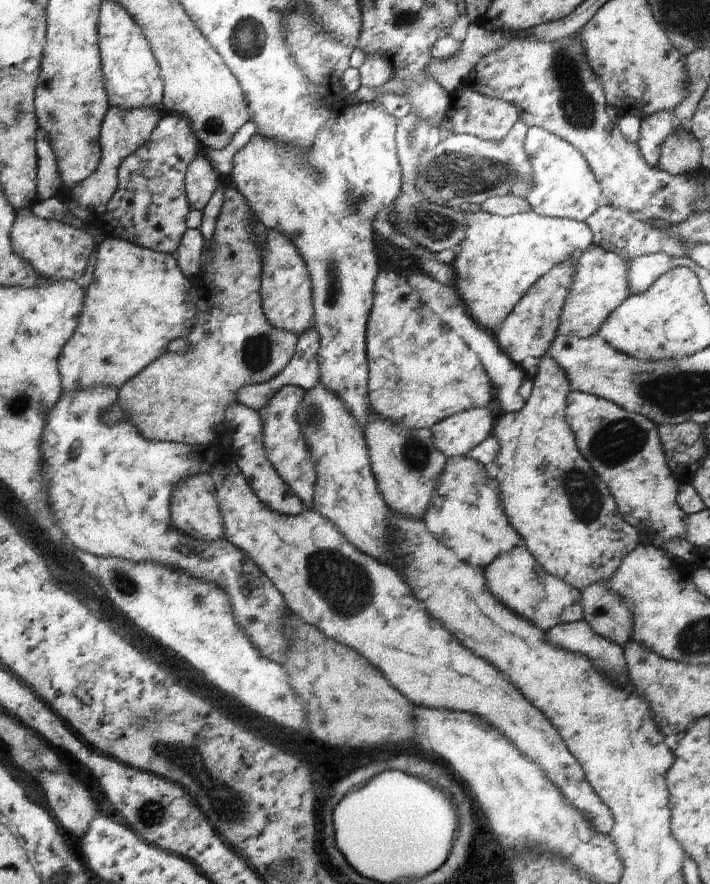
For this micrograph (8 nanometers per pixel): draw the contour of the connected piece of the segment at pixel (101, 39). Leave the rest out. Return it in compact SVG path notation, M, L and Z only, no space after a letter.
M102 1L98 10L97 26L101 80L108 104L122 110L157 108L162 101L162 80L155 57L151 54L139 25L120 4Z

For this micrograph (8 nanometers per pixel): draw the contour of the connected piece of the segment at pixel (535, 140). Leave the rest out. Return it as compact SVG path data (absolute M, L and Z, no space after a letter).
M528 127L524 151L529 159L534 185L524 198L530 210L544 217L559 217L574 221L584 220L597 210L599 185L583 155L566 140L541 127Z

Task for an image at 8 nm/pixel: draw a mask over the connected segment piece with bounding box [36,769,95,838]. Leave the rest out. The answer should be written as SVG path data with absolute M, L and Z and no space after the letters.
M64 769L57 773L39 771L36 774L37 782L41 784L47 798L49 810L57 818L59 826L67 834L81 838L88 828L87 824L95 816L95 806L89 800L85 788Z

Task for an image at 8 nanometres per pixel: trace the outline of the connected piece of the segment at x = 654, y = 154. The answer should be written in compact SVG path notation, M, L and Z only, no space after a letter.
M672 111L654 112L641 119L639 136L635 143L642 159L652 167L657 167L663 139L675 130L671 120Z

